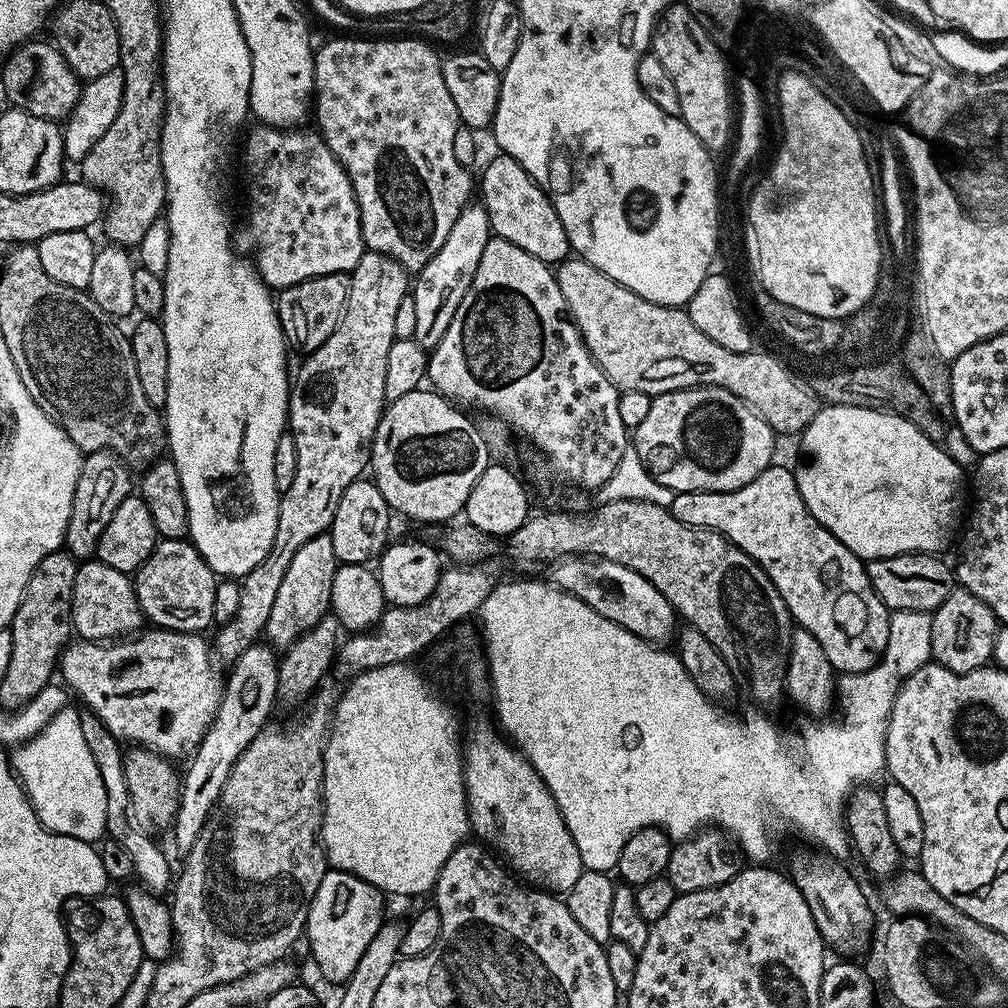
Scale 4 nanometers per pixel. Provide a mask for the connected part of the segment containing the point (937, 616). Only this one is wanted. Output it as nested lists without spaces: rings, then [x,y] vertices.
[[[953,588],[950,598],[931,613],[932,617],[932,660],[951,672],[969,672],[985,667],[992,660],[994,638],[998,621],[996,616],[982,602],[964,588]]]

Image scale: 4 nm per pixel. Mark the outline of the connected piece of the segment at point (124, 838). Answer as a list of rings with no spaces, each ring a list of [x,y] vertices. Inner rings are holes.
[[[87,710],[80,712],[80,721],[82,722],[82,734],[86,737],[86,746],[90,746],[90,754],[94,754],[94,762],[98,762],[98,774],[102,774],[102,786],[106,786],[107,835],[111,839],[117,840],[122,846],[126,846],[126,851],[131,858],[134,858],[135,879],[143,887],[153,894],[164,894],[164,891],[167,893],[174,880],[174,868],[172,872],[163,850],[156,845],[157,841],[146,835],[141,828],[133,825],[130,790],[126,790],[124,752],[121,741],[111,736],[105,730],[104,725]]]

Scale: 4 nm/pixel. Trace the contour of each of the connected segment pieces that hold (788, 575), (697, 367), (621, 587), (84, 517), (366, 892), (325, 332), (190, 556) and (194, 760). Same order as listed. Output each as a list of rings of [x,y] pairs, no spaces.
[[[771,465],[766,470],[762,470],[762,474],[758,474],[758,478],[754,478],[749,484],[733,492],[678,492],[671,497],[670,511],[674,514],[674,518],[678,518],[678,522],[686,522],[686,526],[713,528],[716,532],[724,535],[729,542],[737,544],[768,575],[770,582],[774,582],[782,602],[786,602],[788,613],[791,614],[793,621],[799,627],[806,629],[810,634],[814,634],[814,638],[818,638],[818,646],[822,646],[822,651],[825,652],[826,658],[837,673],[865,672],[879,662],[880,655],[886,650],[888,639],[890,638],[890,626],[888,625],[890,609],[880,601],[878,594],[874,594],[874,590],[870,586],[870,578],[868,577],[865,561],[861,560],[859,556],[854,555],[846,546],[842,546],[842,542],[826,526],[820,525],[815,520],[814,514],[807,509],[806,502],[802,500],[802,494],[799,493],[795,471],[783,469],[782,466]]]
[[[579,258],[562,261],[555,265],[554,271],[558,290],[562,290],[562,298],[568,307],[568,316],[584,339],[584,345],[595,358],[596,365],[608,375],[610,382],[620,392],[638,390],[653,397],[683,388],[703,388],[709,384],[715,388],[730,390],[730,394],[742,398],[742,402],[753,408],[772,427],[773,432],[782,436],[802,433],[821,409],[821,401],[788,373],[787,366],[778,357],[759,350],[735,352],[726,350],[726,346],[718,346],[718,342],[706,338],[706,334],[702,334],[702,330],[698,330],[698,326],[690,322],[683,307],[650,302],[634,294],[634,290],[614,282],[614,278],[602,274],[602,270],[590,266],[590,262]]]
[[[565,556],[551,565],[547,572],[551,587],[571,592],[574,598],[586,602],[586,606],[598,610],[602,618],[610,618],[610,622],[630,630],[630,634],[638,638],[664,646],[678,631],[678,617],[670,602],[666,602],[666,598],[662,598],[662,594],[658,594],[642,574],[618,562],[598,560],[595,556]]]
[[[104,448],[89,452],[80,461],[78,486],[74,486],[74,502],[70,506],[70,522],[66,526],[64,548],[78,562],[93,559],[99,550],[99,539],[108,527],[114,512],[133,491],[134,476],[120,457]]]
[[[330,870],[314,894],[314,902],[308,911],[306,941],[312,947],[312,956],[320,972],[337,986],[343,985],[354,974],[358,958],[366,954],[366,946],[374,942],[374,934],[386,923],[384,916],[385,893],[359,876],[349,872]]]
[[[343,272],[315,276],[306,282],[298,282],[294,286],[283,289],[275,297],[276,313],[280,319],[280,328],[289,349],[297,348],[300,354],[318,350],[330,334],[334,334],[334,326],[338,326],[340,316],[346,306],[349,277]]]
[[[161,539],[153,553],[135,571],[134,583],[140,611],[144,613],[145,621],[155,627],[200,634],[207,624],[213,623],[214,590],[218,577],[210,570],[206,558],[198,554],[191,540]]]
[[[257,642],[237,658],[231,665],[232,673],[227,673],[224,680],[224,692],[220,695],[220,705],[212,719],[212,725],[201,738],[200,745],[190,757],[188,769],[183,769],[180,785],[180,805],[176,811],[176,844],[181,850],[191,848],[197,836],[204,828],[212,807],[216,805],[222,794],[222,786],[226,786],[226,778],[230,778],[230,770],[234,762],[250,746],[250,742],[264,729],[264,725],[273,719],[272,707],[277,707],[278,682],[280,670],[278,656],[267,643]]]

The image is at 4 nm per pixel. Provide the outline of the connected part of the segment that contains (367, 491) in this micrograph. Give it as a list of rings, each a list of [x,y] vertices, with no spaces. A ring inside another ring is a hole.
[[[361,478],[350,482],[350,486],[346,486],[346,494],[342,494],[342,498],[338,501],[338,510],[334,510],[334,522],[330,529],[330,535],[334,542],[334,554],[336,555],[337,561],[340,564],[363,565],[375,561],[389,543],[388,523],[392,519],[394,519],[393,513],[389,509],[386,498],[382,498],[382,490],[378,490],[375,479]]]

